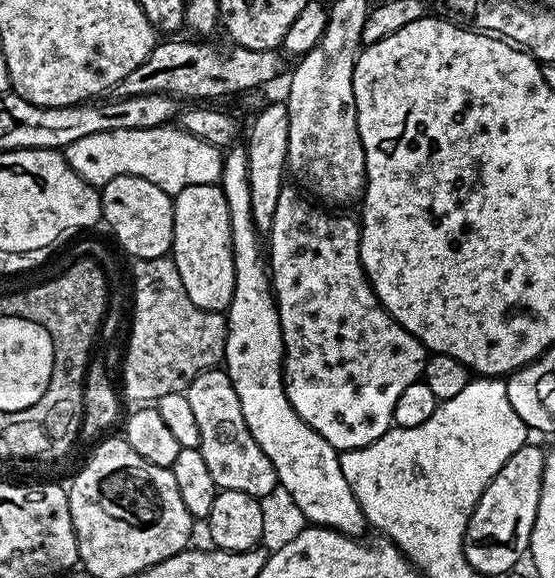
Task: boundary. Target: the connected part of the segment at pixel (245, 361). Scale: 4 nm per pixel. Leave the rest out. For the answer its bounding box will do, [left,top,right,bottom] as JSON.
[221,148,368,538]

